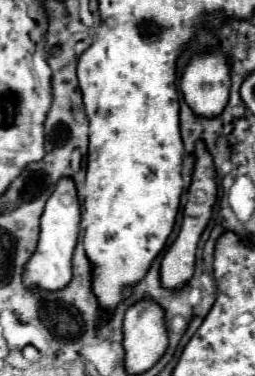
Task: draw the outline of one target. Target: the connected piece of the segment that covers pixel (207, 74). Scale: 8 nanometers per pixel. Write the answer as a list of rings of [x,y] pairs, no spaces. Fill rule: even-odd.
[[[219,52],[191,58],[181,76],[185,102],[199,118],[217,118],[225,110],[229,86],[229,68]]]

